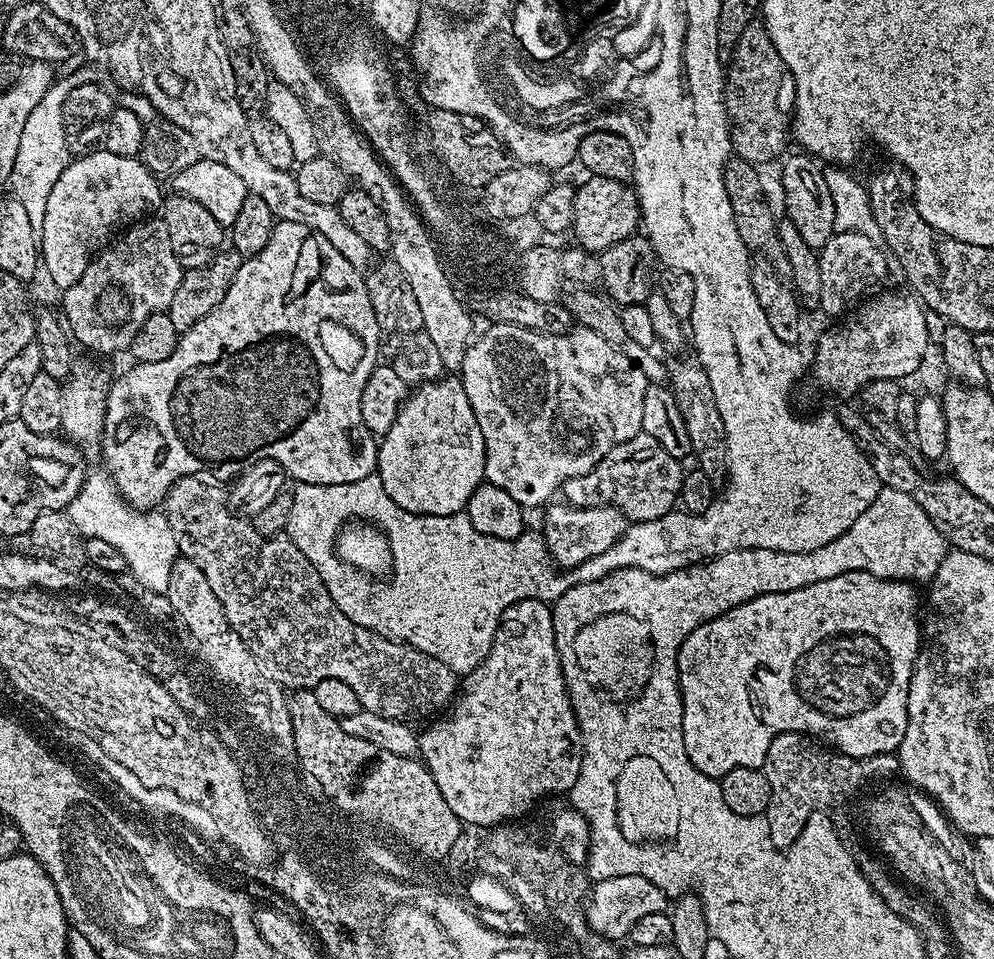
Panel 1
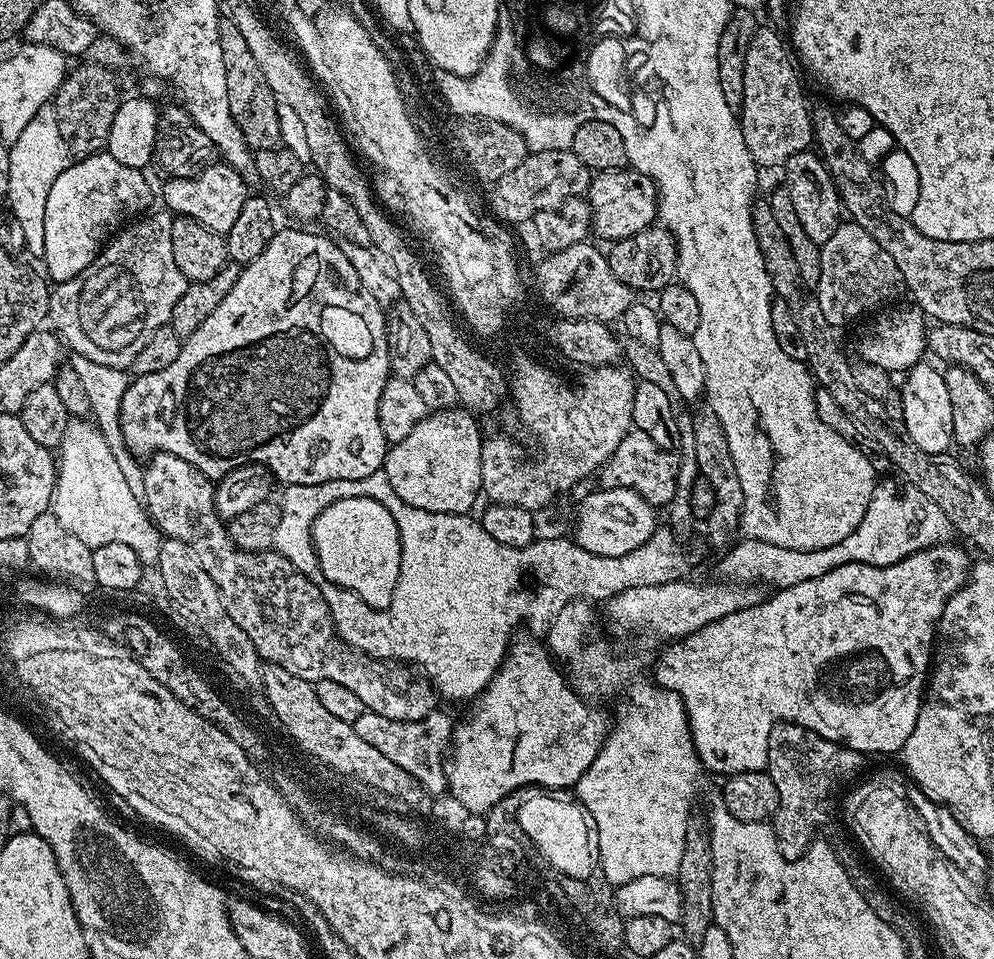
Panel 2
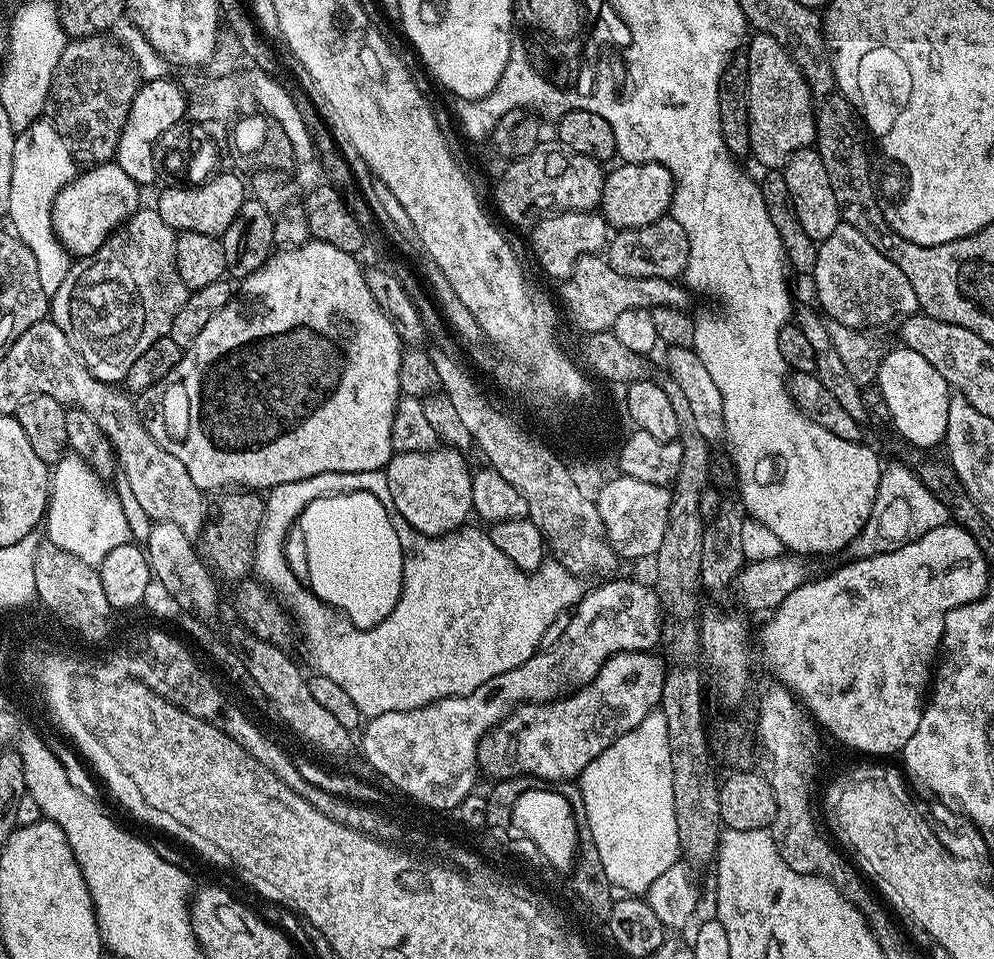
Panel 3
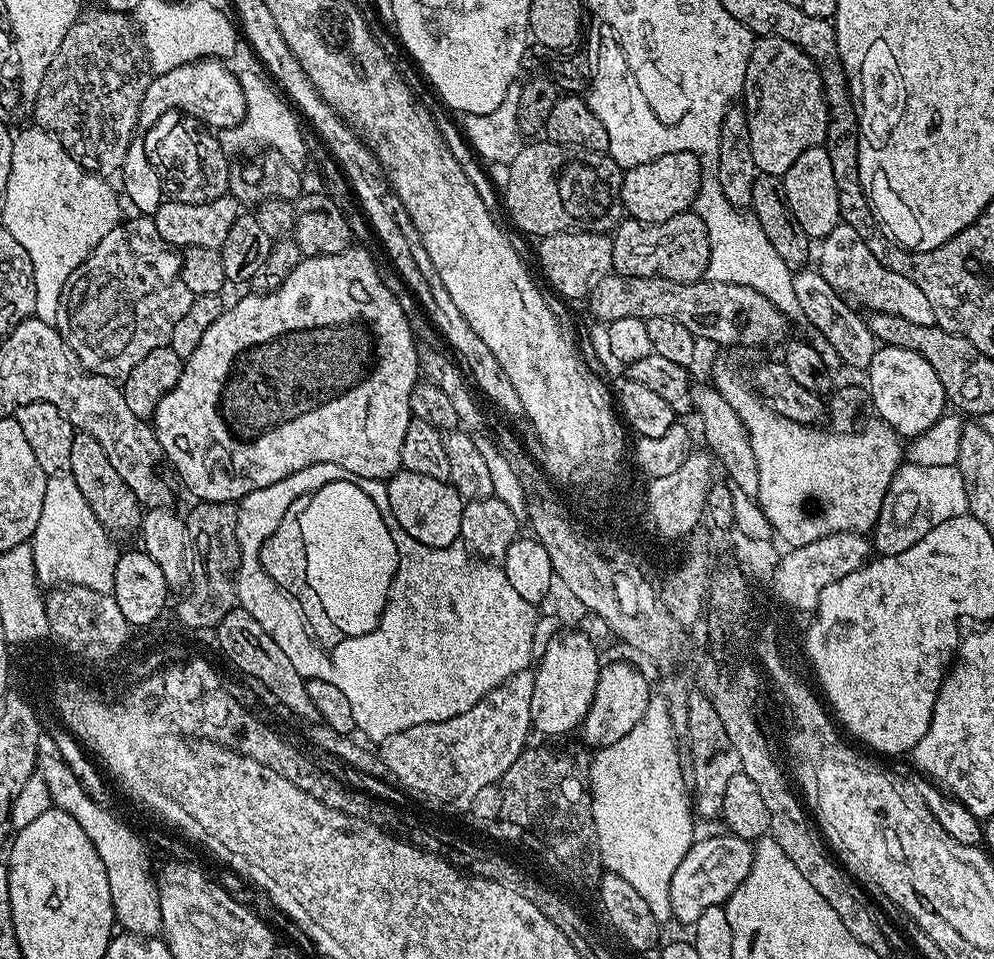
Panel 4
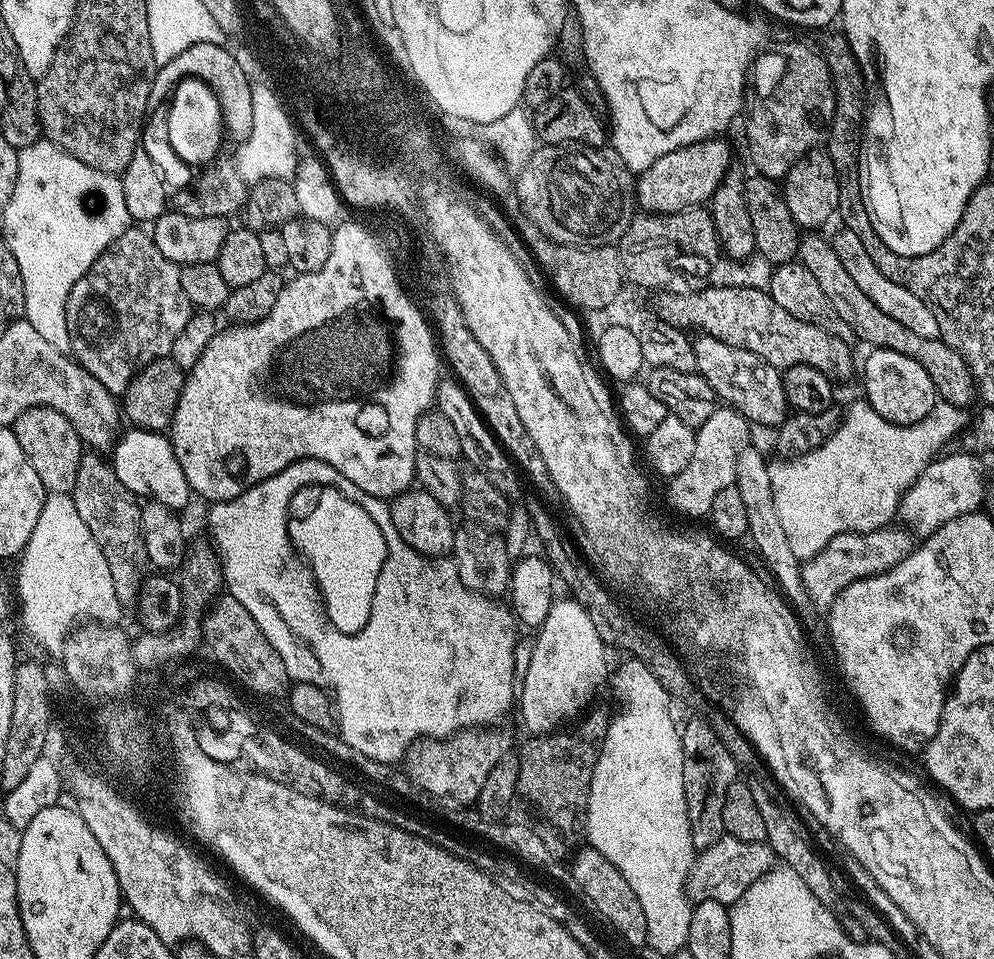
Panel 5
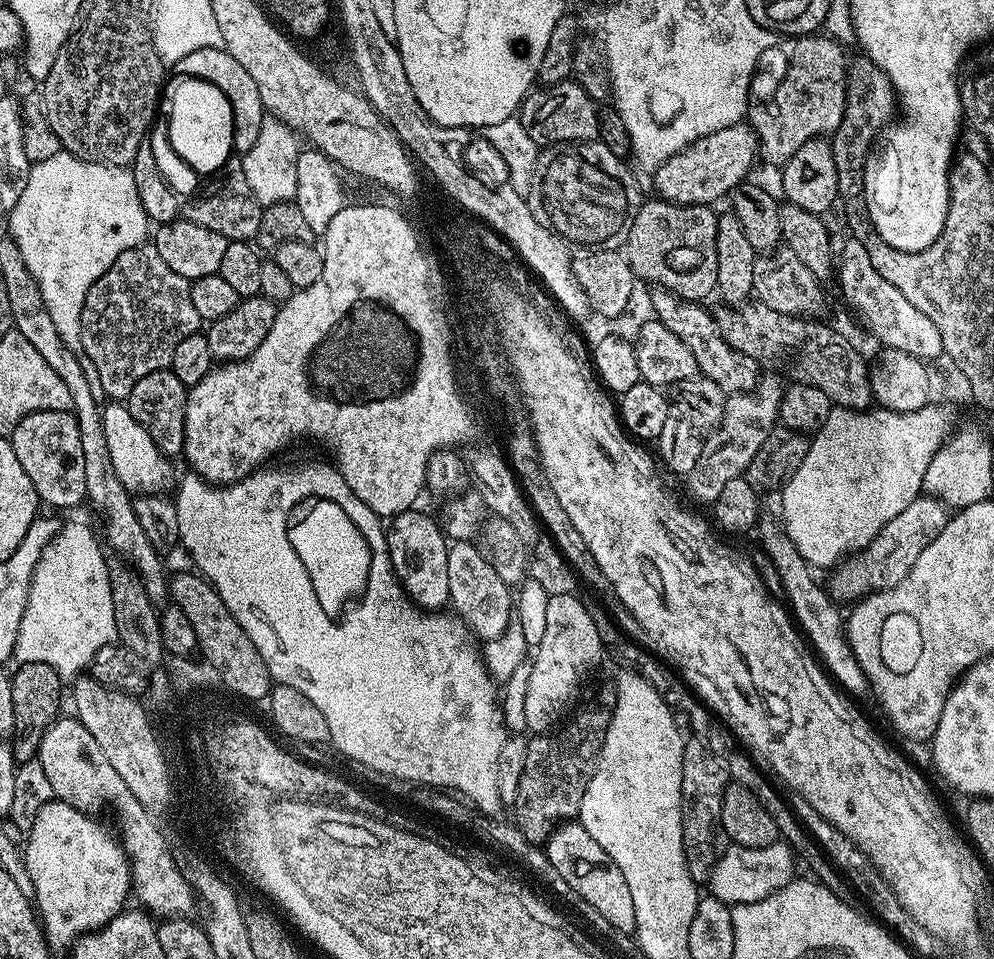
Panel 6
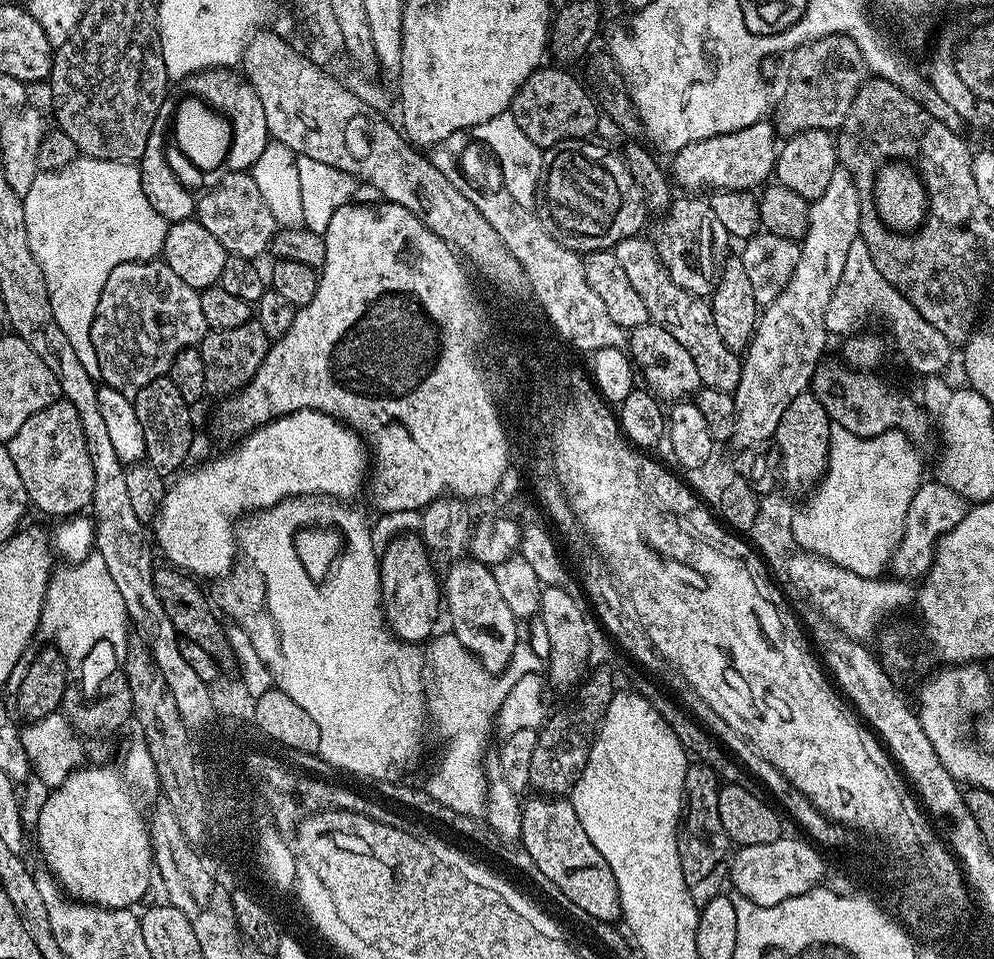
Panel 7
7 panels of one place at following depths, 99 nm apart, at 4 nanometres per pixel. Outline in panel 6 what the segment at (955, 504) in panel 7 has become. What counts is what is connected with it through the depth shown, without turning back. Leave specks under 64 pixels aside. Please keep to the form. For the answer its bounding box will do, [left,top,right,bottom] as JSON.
[826,494,950,602]

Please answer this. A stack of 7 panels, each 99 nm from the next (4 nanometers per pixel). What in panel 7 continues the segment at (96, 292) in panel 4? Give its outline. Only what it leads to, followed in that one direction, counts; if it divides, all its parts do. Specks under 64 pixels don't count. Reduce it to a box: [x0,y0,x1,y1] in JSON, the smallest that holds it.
[92,259,210,398]

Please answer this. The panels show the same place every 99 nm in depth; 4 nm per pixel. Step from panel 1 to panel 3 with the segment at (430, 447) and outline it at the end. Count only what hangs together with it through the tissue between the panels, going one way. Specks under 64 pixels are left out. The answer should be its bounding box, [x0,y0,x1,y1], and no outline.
[386,446,472,536]

